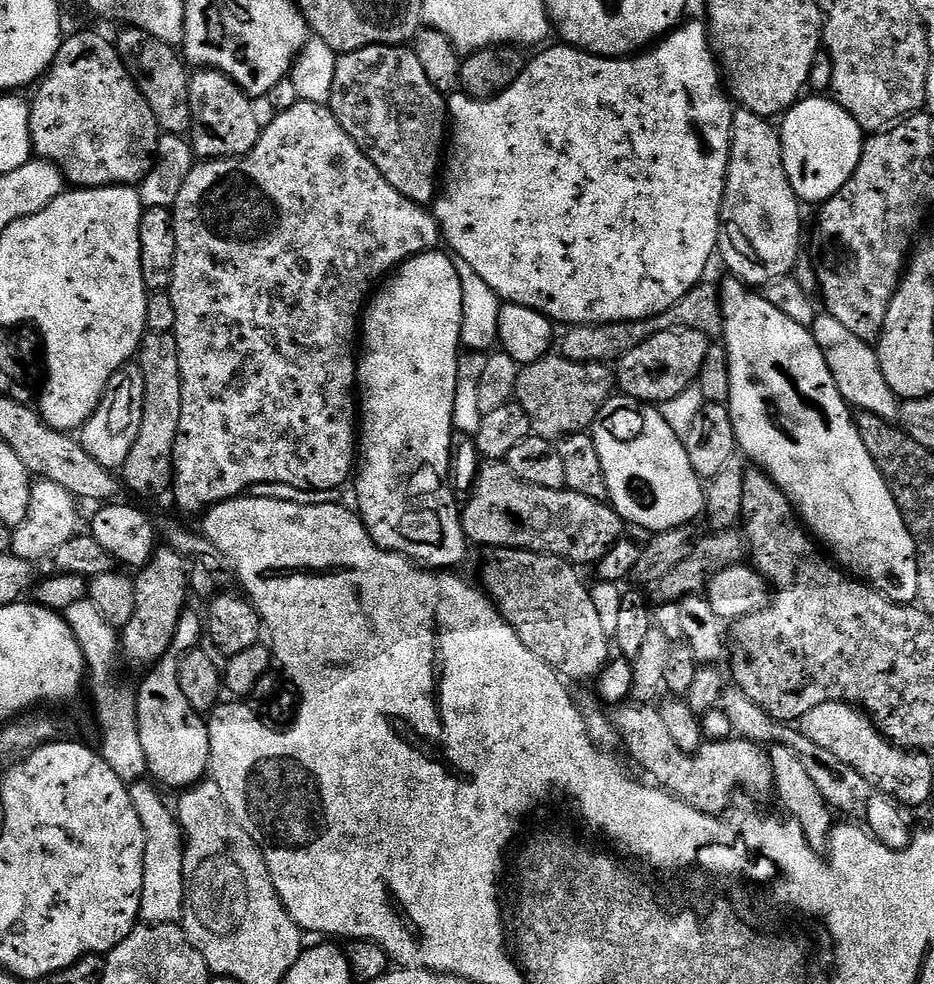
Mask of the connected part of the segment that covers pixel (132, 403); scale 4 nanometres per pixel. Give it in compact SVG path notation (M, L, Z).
M125 366L110 378L99 406L85 422L78 436L86 454L90 454L100 466L113 470L123 469L126 458L130 458L130 450L134 450L134 442L138 442L138 434L142 430L145 398L146 382L139 367Z

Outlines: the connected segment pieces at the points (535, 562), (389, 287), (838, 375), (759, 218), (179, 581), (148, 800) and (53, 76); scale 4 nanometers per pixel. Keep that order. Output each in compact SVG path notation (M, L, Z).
M493 548L487 555L484 569L480 572L481 578L484 579L483 591L492 597L497 610L504 616L504 621L516 631L518 638L522 638L522 642L526 642L526 646L534 650L538 658L542 658L542 662L555 668L561 677L569 681L599 677L610 664L610 636L602 626L601 615L594 606L589 585L584 585L576 573L579 571L569 561L558 556L546 556L543 552L526 552L522 548Z
M440 250L420 252L405 260L379 285L378 291L371 297L362 316L362 355L358 360L356 378L358 381L358 471L354 476L356 484L356 504L358 515L368 527L368 533L374 543L385 552L397 552L429 570L452 570L464 560L470 549L464 535L462 508L456 499L457 493L452 487L450 473L454 455L454 398L458 386L458 366L462 355L460 335L462 334L462 282L458 282L456 260L451 255L443 256Z
M827 314L817 315L810 331L822 354L826 354L826 360L844 401L860 412L878 414L884 420L895 421L900 415L902 404L886 382L886 374L882 374L877 349L869 341L858 338L858 334L846 330L846 326L838 322L838 318Z
M747 110L732 117L732 149L728 159L728 177L724 187L724 205L720 211L719 255L735 279L749 286L769 286L784 277L791 277L800 256L800 208L802 201L794 194L782 158L782 142L777 125L771 119Z
M157 547L147 564L135 573L136 609L134 618L122 629L122 656L136 668L151 669L158 661L172 652L176 631L186 611L190 589L188 569L174 549Z
M148 782L131 785L132 801L142 818L142 830L146 834L146 854L144 855L144 890L140 903L140 920L145 924L180 924L184 918L184 830L180 827L177 813L168 809L168 804L155 792L157 789Z
M80 32L77 36L72 36L63 41L60 46L60 53L56 56L56 61L52 63L46 75L39 81L38 89L40 93L36 96L36 101L31 101L30 107L32 117L30 118L30 126L32 130L32 151L39 159L48 160L52 164L57 164L63 174L65 181L69 185L75 186L77 189L82 188L114 188L117 186L136 186L140 181L152 171L152 166L156 158L156 148L160 145L160 137L162 135L160 127L156 124L154 114L150 110L150 106L146 102L146 98L142 98L142 94L138 90L138 86L130 78L130 74L126 70L126 66L120 60L119 54L116 52L115 43L104 36L99 36L96 32Z

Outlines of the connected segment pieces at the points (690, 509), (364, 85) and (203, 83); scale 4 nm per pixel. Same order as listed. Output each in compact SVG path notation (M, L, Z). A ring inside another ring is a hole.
M613 395L596 415L590 435L602 458L608 500L621 520L659 534L701 519L706 508L705 485L690 462L685 441L670 430L659 407L632 396Z
M375 44L362 50L343 53L335 61L330 72L330 107L334 118L358 142L368 155L370 162L382 170L382 178L415 204L431 205L438 195L438 177L442 172L442 153L446 148L446 129L450 124L450 113L445 97L426 78L422 62L418 62L415 51L408 46Z
M215 68L193 71L188 89L192 107L190 143L193 153L201 161L235 160L237 156L246 156L254 150L260 141L262 120L256 117L253 97Z

